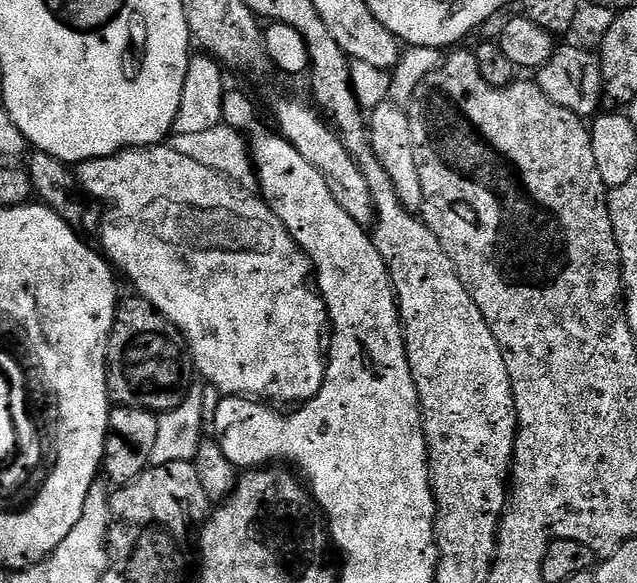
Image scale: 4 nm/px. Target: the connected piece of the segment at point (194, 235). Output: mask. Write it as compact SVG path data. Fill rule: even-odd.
M169 146L128 148L125 152L118 152L114 156L86 160L76 168L76 180L80 188L102 203L101 251L121 275L123 272L134 283L133 291L147 300L177 329L186 342L193 371L195 373L198 371L212 387L219 388L226 396L265 398L270 402L283 400L284 403L290 404L289 406L298 406L311 400L318 393L326 376L327 357L324 355L324 333L328 328L326 303L312 283L312 265L309 256L299 248L290 231L280 222L280 218L276 218L276 214L265 202L238 204L237 198L234 197L234 188L226 179L223 173L208 170L208 166L200 166L200 162L187 158L184 154L176 154L176 150L172 150Z

